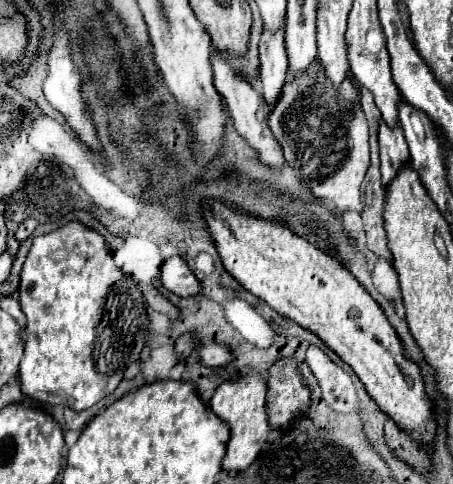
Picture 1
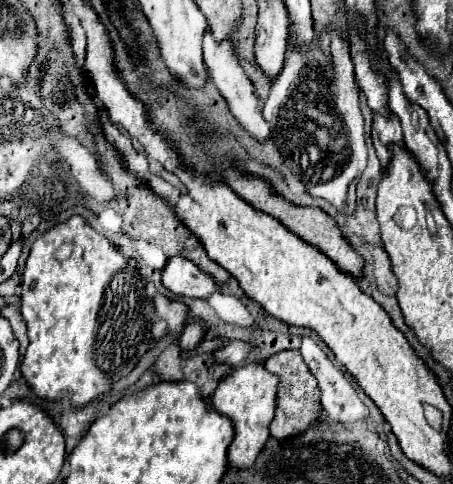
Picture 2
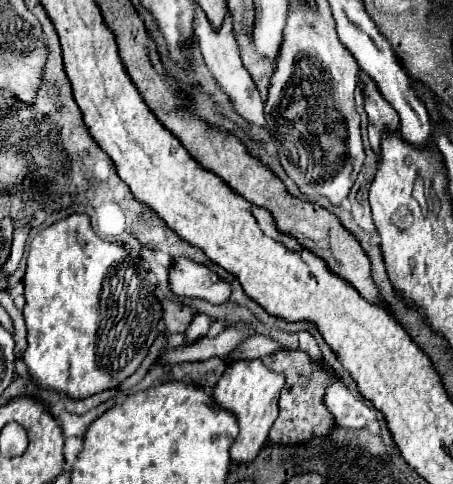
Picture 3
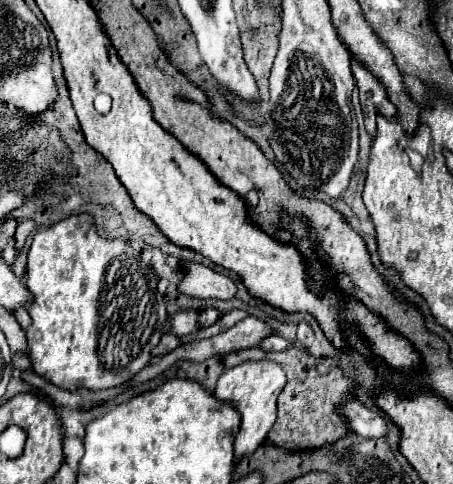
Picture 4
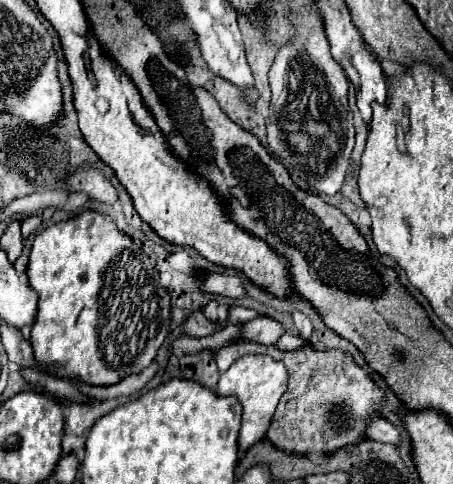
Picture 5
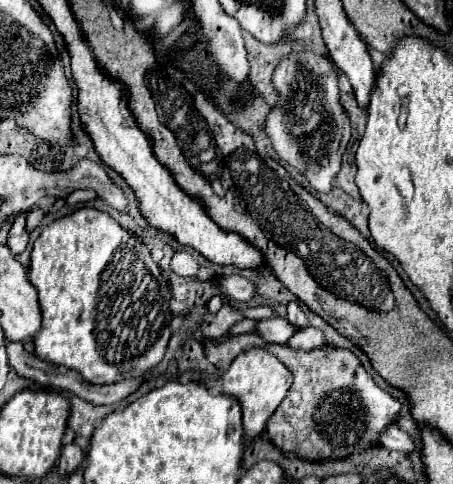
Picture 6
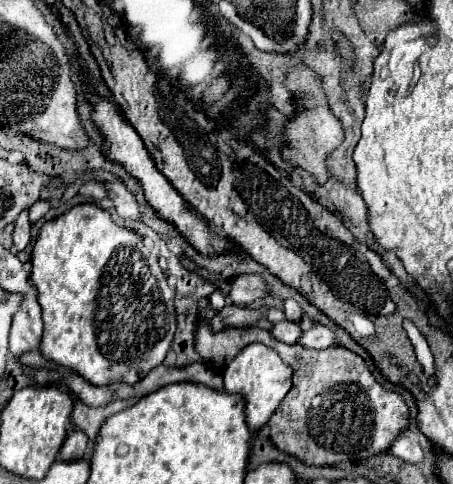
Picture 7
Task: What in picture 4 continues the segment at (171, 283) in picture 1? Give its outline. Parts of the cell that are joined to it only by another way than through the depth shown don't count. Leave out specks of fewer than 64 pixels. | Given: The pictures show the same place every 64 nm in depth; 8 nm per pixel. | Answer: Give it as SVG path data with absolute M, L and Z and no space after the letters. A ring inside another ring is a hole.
M186 262L182 266L182 282L180 292L196 298L218 298L218 300L230 300L236 296L236 284L230 276L220 274L204 264Z

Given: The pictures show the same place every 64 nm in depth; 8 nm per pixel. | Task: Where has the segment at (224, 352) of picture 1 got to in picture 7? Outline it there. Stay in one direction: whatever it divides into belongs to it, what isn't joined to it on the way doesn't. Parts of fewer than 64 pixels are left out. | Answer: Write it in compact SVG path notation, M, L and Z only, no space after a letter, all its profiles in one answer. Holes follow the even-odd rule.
M314 324L304 330L298 344L306 346L306 348L330 348L330 346L338 344L338 338L332 328L322 326L322 324Z

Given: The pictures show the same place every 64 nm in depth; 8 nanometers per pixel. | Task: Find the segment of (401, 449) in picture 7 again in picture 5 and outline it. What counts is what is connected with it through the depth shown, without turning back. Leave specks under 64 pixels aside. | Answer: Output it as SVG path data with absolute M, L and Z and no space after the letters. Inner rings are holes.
M376 418L376 420L372 420L372 424L368 424L368 438L382 442L382 444L398 446L400 444L400 430L394 428L388 420Z

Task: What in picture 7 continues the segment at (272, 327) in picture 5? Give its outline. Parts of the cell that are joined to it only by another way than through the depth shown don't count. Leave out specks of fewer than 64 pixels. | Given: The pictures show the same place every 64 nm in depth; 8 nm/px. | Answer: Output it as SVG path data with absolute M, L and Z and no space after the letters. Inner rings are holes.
M288 320L286 322L280 322L280 324L274 324L274 328L270 332L272 332L272 336L280 338L286 344L296 344L300 340L300 336L302 336L300 324L288 322Z

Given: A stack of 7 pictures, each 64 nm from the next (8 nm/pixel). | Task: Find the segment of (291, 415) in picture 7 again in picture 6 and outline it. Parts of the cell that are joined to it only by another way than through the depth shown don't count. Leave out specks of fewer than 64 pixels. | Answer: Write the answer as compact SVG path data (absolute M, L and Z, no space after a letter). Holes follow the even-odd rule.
M240 334L228 336L222 342L214 338L204 340L206 358L224 372L232 360L252 348L260 346L278 356L284 366L290 368L294 376L294 384L290 386L286 398L276 408L274 416L268 420L268 436L274 446L278 446L286 454L296 454L302 460L342 460L352 454L360 454L362 450L380 446L380 434L398 422L400 402L384 392L372 376L364 370L358 356L350 350L324 346L320 350L304 352L292 350L286 344L268 344L260 334Z

